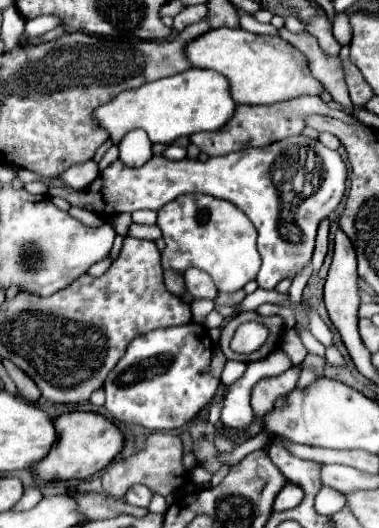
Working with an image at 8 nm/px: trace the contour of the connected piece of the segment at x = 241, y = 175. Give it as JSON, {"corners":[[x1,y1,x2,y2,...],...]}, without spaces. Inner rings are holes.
{"corners":[[288,136,278,140,266,148,246,148,240,152,230,152,224,156,212,156,206,162,202,160,168,160,164,156,152,156,142,168,128,168,120,160,112,162,108,168,100,170,98,178,92,180,82,190,72,188,50,188,48,196,60,196,72,206,90,210,98,216,112,216,122,212,136,212,136,210,160,210,164,204,172,202,180,194,188,192,204,192,216,198,224,198,238,206,256,226,258,230,258,252,262,256,262,268,256,276,260,288,272,290,280,280,294,278,302,272,302,268,310,262,314,252,314,240,318,224,336,210,344,192,346,192,346,164,336,150,326,148,322,142,308,138,308,136]]}

